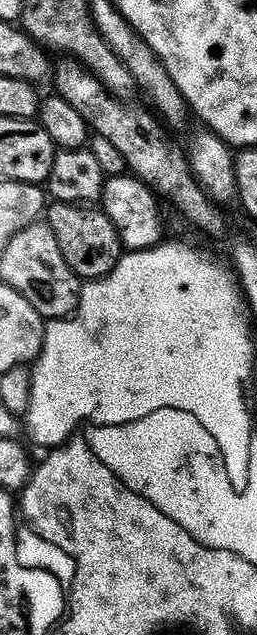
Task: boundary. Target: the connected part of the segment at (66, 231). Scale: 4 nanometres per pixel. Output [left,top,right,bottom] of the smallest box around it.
[45,202,123,281]

